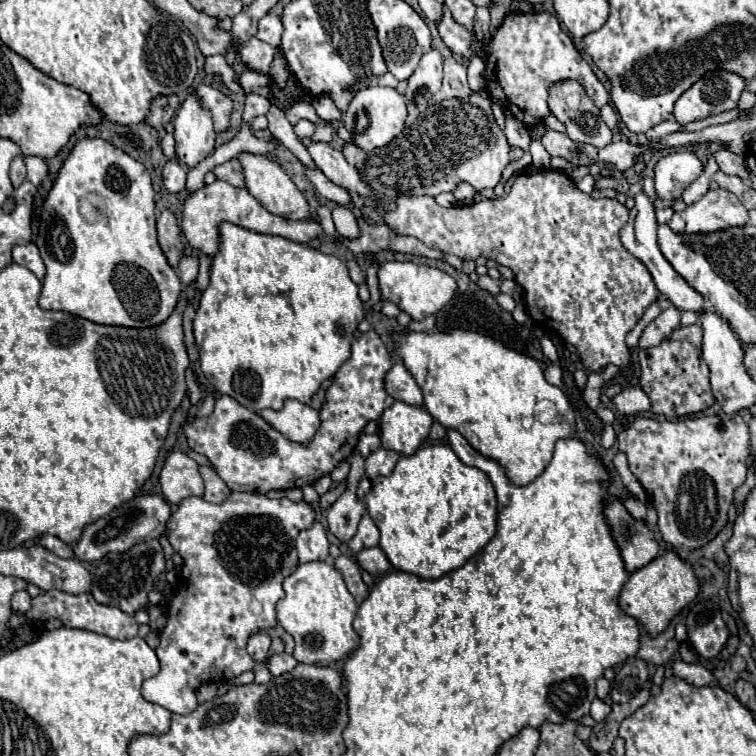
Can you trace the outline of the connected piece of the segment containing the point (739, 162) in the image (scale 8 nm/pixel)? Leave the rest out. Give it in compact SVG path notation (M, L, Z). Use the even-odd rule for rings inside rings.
M721 149L715 153L715 159L719 163L719 169L727 175L735 175L735 177L741 177L743 181L749 179L749 167L747 167L747 161L743 155L735 155L727 149Z

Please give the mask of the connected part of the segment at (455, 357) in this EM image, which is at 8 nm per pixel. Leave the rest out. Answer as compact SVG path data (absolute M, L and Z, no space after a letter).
M455 327L441 333L393 333L395 353L403 359L407 371L415 377L421 387L425 407L443 427L459 431L475 451L485 457L495 459L507 471L507 477L515 485L527 485L543 473L553 457L553 447L557 439L575 437L575 415L565 393L547 383L539 361L507 347L499 339L481 335L479 331L469 331Z

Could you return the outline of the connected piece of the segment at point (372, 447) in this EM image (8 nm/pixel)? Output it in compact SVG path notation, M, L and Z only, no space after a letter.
M361 433L359 435L359 443L357 443L357 451L361 453L361 457L367 459L369 453L377 451L381 447L381 441L379 441L379 435L367 435L367 433Z

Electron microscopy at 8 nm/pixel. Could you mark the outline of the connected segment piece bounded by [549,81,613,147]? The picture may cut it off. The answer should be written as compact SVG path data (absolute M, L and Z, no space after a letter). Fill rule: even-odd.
M557 83L549 89L549 109L551 113L567 125L567 135L573 141L591 143L595 147L605 147L611 143L613 133L603 123L599 107L587 99L587 93L579 83Z

